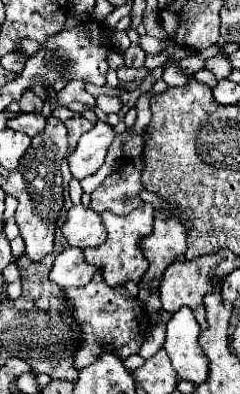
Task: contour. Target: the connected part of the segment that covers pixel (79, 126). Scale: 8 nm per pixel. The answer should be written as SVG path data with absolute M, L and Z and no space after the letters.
M72 117L72 119L64 121L64 125L66 125L66 129L68 129L68 153L74 153L80 135L86 133L86 131L90 131L90 129L94 127L94 125L92 125L88 119L84 119L84 117Z

